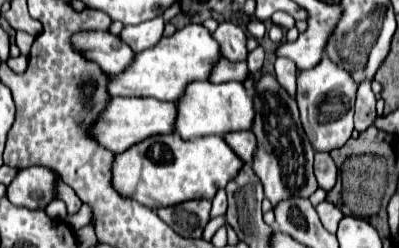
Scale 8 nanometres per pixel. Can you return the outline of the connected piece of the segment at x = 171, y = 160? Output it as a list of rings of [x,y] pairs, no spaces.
[[[153,134],[143,142],[115,154],[111,166],[111,186],[123,196],[131,198],[151,210],[175,206],[185,200],[213,198],[217,190],[235,178],[239,172],[239,158],[231,154],[231,148],[221,136],[181,140],[177,134]]]

